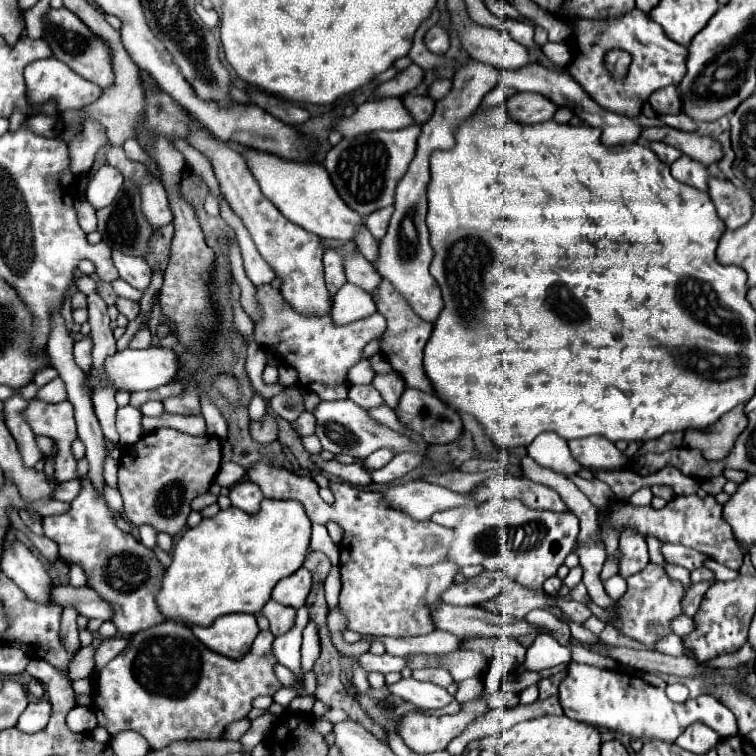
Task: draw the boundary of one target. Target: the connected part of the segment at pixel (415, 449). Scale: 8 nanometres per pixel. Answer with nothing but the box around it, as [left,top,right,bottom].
[313,399,427,459]

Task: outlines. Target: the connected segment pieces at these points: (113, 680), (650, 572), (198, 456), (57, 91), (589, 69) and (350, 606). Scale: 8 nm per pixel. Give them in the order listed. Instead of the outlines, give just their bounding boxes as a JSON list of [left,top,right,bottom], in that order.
[[95,621,281,749],[615,563,685,649],[119,427,221,535],[25,57,101,111],[569,9,687,117],[247,463,459,637]]

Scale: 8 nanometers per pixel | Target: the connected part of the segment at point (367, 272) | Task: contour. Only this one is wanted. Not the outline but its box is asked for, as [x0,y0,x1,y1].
[345,253,381,295]

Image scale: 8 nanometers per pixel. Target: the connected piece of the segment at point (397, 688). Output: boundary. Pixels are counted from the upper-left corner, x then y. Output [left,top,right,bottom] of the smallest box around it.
[389,677,451,709]

